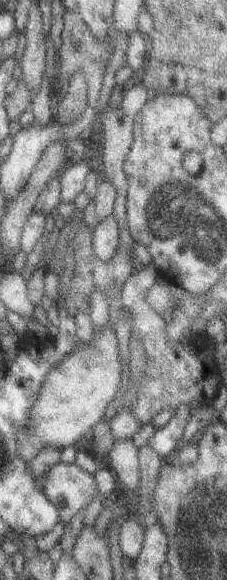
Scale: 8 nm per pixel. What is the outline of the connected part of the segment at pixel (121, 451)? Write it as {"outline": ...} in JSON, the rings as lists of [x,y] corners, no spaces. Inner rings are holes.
{"outline":[[[116,440],[108,452],[109,470],[115,480],[131,491],[139,487],[139,465],[137,460],[137,447],[128,440]]]}

